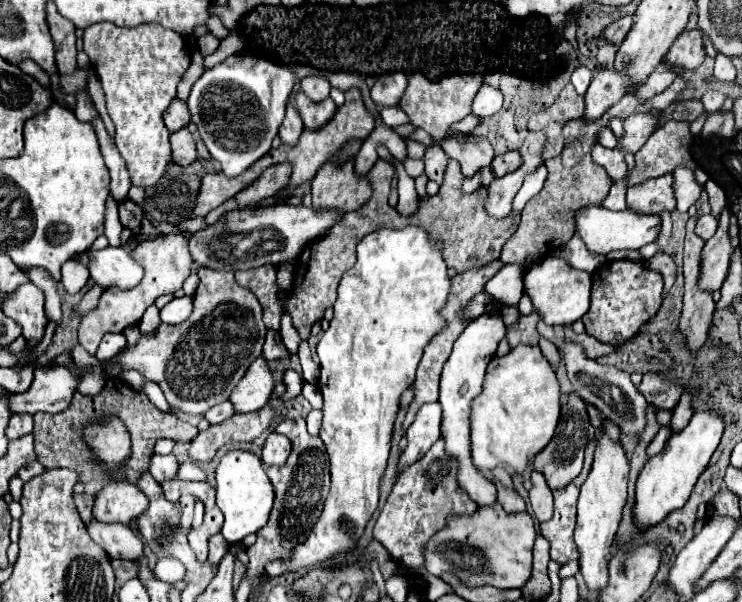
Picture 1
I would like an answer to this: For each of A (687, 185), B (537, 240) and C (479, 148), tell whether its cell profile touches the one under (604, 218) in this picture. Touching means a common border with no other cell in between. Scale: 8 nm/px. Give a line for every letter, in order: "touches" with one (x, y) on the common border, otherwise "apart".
A: apart
B: touches (579, 211)
C: apart

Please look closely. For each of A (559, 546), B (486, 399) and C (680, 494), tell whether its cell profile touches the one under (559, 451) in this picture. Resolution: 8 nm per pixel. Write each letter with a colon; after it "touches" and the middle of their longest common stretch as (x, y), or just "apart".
A: touches (581, 468)
B: touches (551, 437)
C: apart

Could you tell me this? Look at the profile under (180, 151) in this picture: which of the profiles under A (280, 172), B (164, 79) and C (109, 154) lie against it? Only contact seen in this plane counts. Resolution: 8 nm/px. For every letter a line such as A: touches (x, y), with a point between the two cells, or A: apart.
A: apart
B: touches (170, 147)
C: apart

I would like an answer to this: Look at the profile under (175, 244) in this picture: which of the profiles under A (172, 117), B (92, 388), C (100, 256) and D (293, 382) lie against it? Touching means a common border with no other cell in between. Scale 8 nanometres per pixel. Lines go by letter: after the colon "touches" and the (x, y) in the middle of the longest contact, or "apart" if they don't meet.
A: apart
B: touches (85, 349)
C: touches (137, 283)
D: apart

